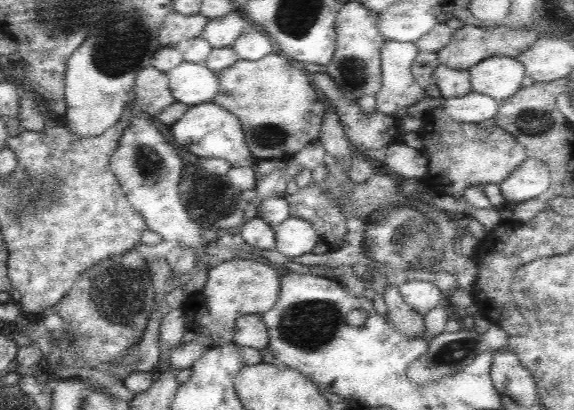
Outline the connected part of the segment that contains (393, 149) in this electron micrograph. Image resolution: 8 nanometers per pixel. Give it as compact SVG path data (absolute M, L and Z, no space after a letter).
M399 141L386 147L384 164L401 177L422 181L427 173L429 160L419 149L409 147L403 141Z

